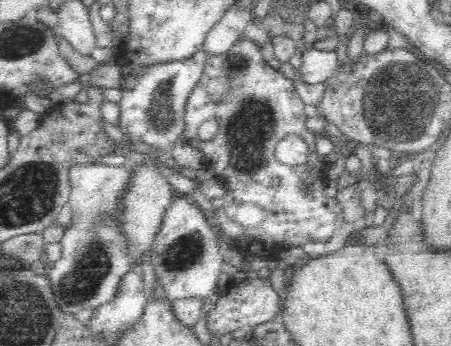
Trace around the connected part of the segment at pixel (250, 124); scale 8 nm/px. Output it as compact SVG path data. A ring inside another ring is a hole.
M241 39L243 41L237 41L226 53L208 55L203 75L189 93L185 105L182 137L203 153L205 163L215 171L221 182L231 183L233 193L227 195L227 205L257 205L265 211L265 219L257 229L241 227L235 218L227 217L224 206L206 217L211 226L225 229L227 235L237 241L237 247L255 247L255 251L249 253L265 253L261 251L263 243L285 243L291 247L303 246L310 241L329 241L345 222L344 213L337 200L327 199L323 193L328 166L317 154L315 135L305 128L307 118L303 101L296 92L294 81L265 62L261 46L252 39ZM210 119L217 119L219 129L212 139L200 140L198 128ZM289 133L298 133L309 146L308 160L295 169L285 167L274 154L277 143ZM306 176L313 182L315 195L309 191L295 191L301 178Z

